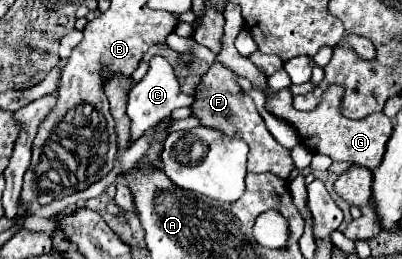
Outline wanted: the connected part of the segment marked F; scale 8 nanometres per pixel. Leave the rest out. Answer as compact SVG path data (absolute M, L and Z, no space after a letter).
M214 63L208 69L208 73L202 77L202 83L200 83L198 91L196 91L196 101L192 105L192 111L200 117L202 125L214 127L214 129L218 129L222 133L238 135L238 137L242 137L248 143L248 147L250 147L248 171L250 173L274 173L280 179L288 179L290 171L294 167L290 151L284 149L270 135L270 131L266 129L266 123L260 117L254 101L250 97L248 97L248 101L242 99L242 89L236 85L234 79L236 79L236 75L230 69L226 69L220 63Z

